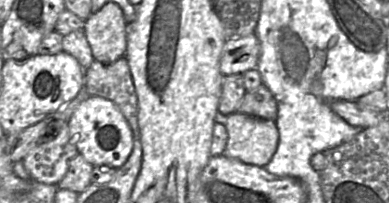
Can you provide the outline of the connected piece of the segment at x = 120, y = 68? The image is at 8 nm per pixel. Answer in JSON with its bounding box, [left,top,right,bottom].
[84,55,138,136]

